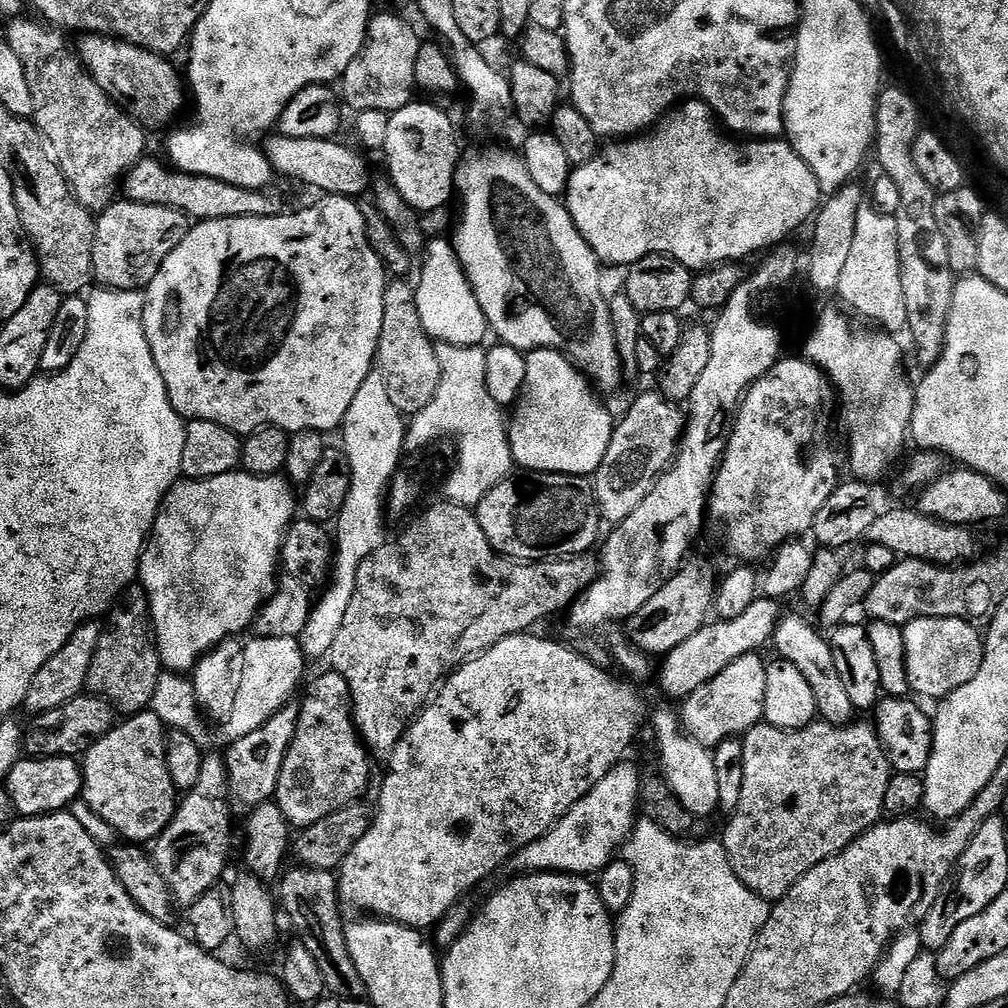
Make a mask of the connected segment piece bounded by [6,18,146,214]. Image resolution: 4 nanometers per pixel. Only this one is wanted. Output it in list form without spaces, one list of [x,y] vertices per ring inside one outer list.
[[[16,18],[7,25],[6,37],[14,54],[21,59],[25,68],[25,77],[29,82],[30,94],[34,100],[34,123],[40,136],[48,145],[48,151],[56,159],[56,164],[62,170],[66,182],[72,187],[72,192],[78,202],[93,214],[99,214],[114,203],[118,189],[129,170],[140,160],[145,159],[144,135],[145,129],[137,120],[132,119],[119,104],[116,104],[105,94],[102,86],[92,81],[92,77],[84,71],[77,53],[68,49],[64,36],[60,32],[51,32],[32,20]]]

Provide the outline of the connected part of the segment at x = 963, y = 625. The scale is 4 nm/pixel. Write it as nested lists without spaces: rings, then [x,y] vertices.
[[[936,617],[912,620],[903,627],[908,686],[917,697],[944,699],[978,674],[984,657],[984,640],[975,628],[971,621]]]

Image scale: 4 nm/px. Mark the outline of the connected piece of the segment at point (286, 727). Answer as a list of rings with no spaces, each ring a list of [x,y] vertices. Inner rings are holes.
[[[289,702],[285,704],[281,712],[274,714],[260,729],[228,745],[226,763],[230,796],[237,809],[240,807],[244,808],[243,810],[251,810],[260,804],[269,803],[275,797],[278,774],[282,774],[282,762],[290,750],[290,742],[296,733],[296,723],[299,717],[299,703]]]

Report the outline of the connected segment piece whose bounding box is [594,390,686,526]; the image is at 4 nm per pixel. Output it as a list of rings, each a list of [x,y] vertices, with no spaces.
[[[659,391],[644,392],[628,408],[624,417],[619,417],[613,427],[610,446],[602,466],[594,473],[596,503],[600,505],[600,515],[609,525],[621,524],[630,514],[634,514],[638,502],[650,494],[654,482],[668,469],[680,438],[684,435],[685,413],[679,403],[668,400]]]

